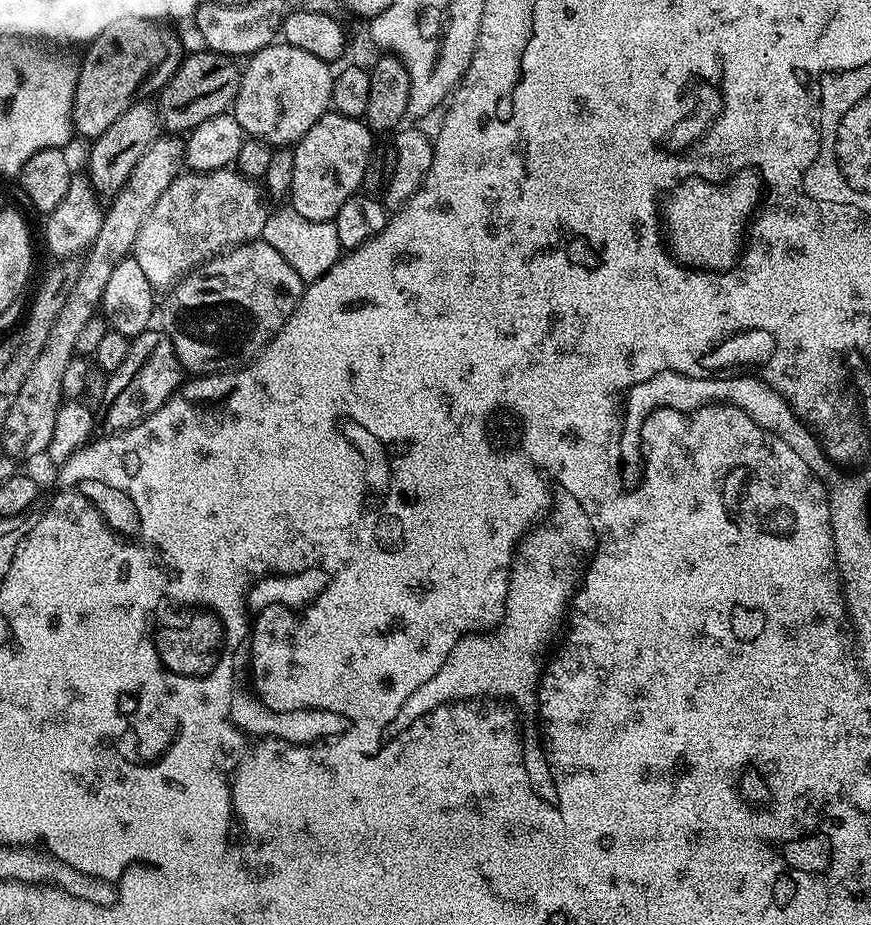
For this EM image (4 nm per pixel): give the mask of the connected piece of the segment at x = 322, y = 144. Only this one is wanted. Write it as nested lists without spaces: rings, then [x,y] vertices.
[[[330,110],[294,146],[294,182],[290,193],[290,206],[314,222],[335,221],[338,210],[346,198],[361,191],[366,166],[374,151],[374,132],[363,119],[355,120]]]

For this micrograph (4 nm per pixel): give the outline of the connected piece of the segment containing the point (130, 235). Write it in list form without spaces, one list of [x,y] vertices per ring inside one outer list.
[[[172,134],[167,138],[157,138],[142,154],[138,166],[130,170],[130,178],[111,197],[110,203],[102,218],[102,230],[98,230],[98,238],[89,246],[82,263],[80,273],[70,286],[70,294],[66,294],[66,302],[62,310],[58,310],[58,318],[50,330],[50,338],[46,338],[46,346],[42,346],[42,354],[34,358],[34,366],[30,374],[26,374],[26,382],[22,382],[22,391],[14,398],[14,406],[6,416],[6,426],[2,430],[4,436],[3,451],[13,458],[20,456],[36,456],[47,453],[50,437],[54,435],[54,418],[58,418],[58,410],[64,400],[62,394],[62,373],[76,356],[74,342],[82,328],[100,312],[100,299],[106,294],[106,281],[114,274],[114,266],[118,262],[129,259],[135,249],[138,230],[142,230],[142,222],[150,218],[150,210],[154,210],[154,202],[166,194],[166,186],[174,182],[186,168],[184,158],[185,141],[179,135]]]

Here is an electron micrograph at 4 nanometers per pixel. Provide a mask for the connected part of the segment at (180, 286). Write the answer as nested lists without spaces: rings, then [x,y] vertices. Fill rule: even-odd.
[[[262,238],[249,240],[247,244],[239,244],[236,248],[221,252],[212,260],[201,264],[195,272],[189,272],[165,295],[169,296],[162,300],[158,320],[164,323],[161,324],[162,331],[170,338],[185,373],[214,376],[218,372],[234,372],[251,364],[274,338],[274,334],[278,334],[278,330],[286,326],[305,287],[305,281],[294,274],[290,262],[286,262],[286,258],[282,258],[282,254],[274,250],[274,246],[270,246]]]

